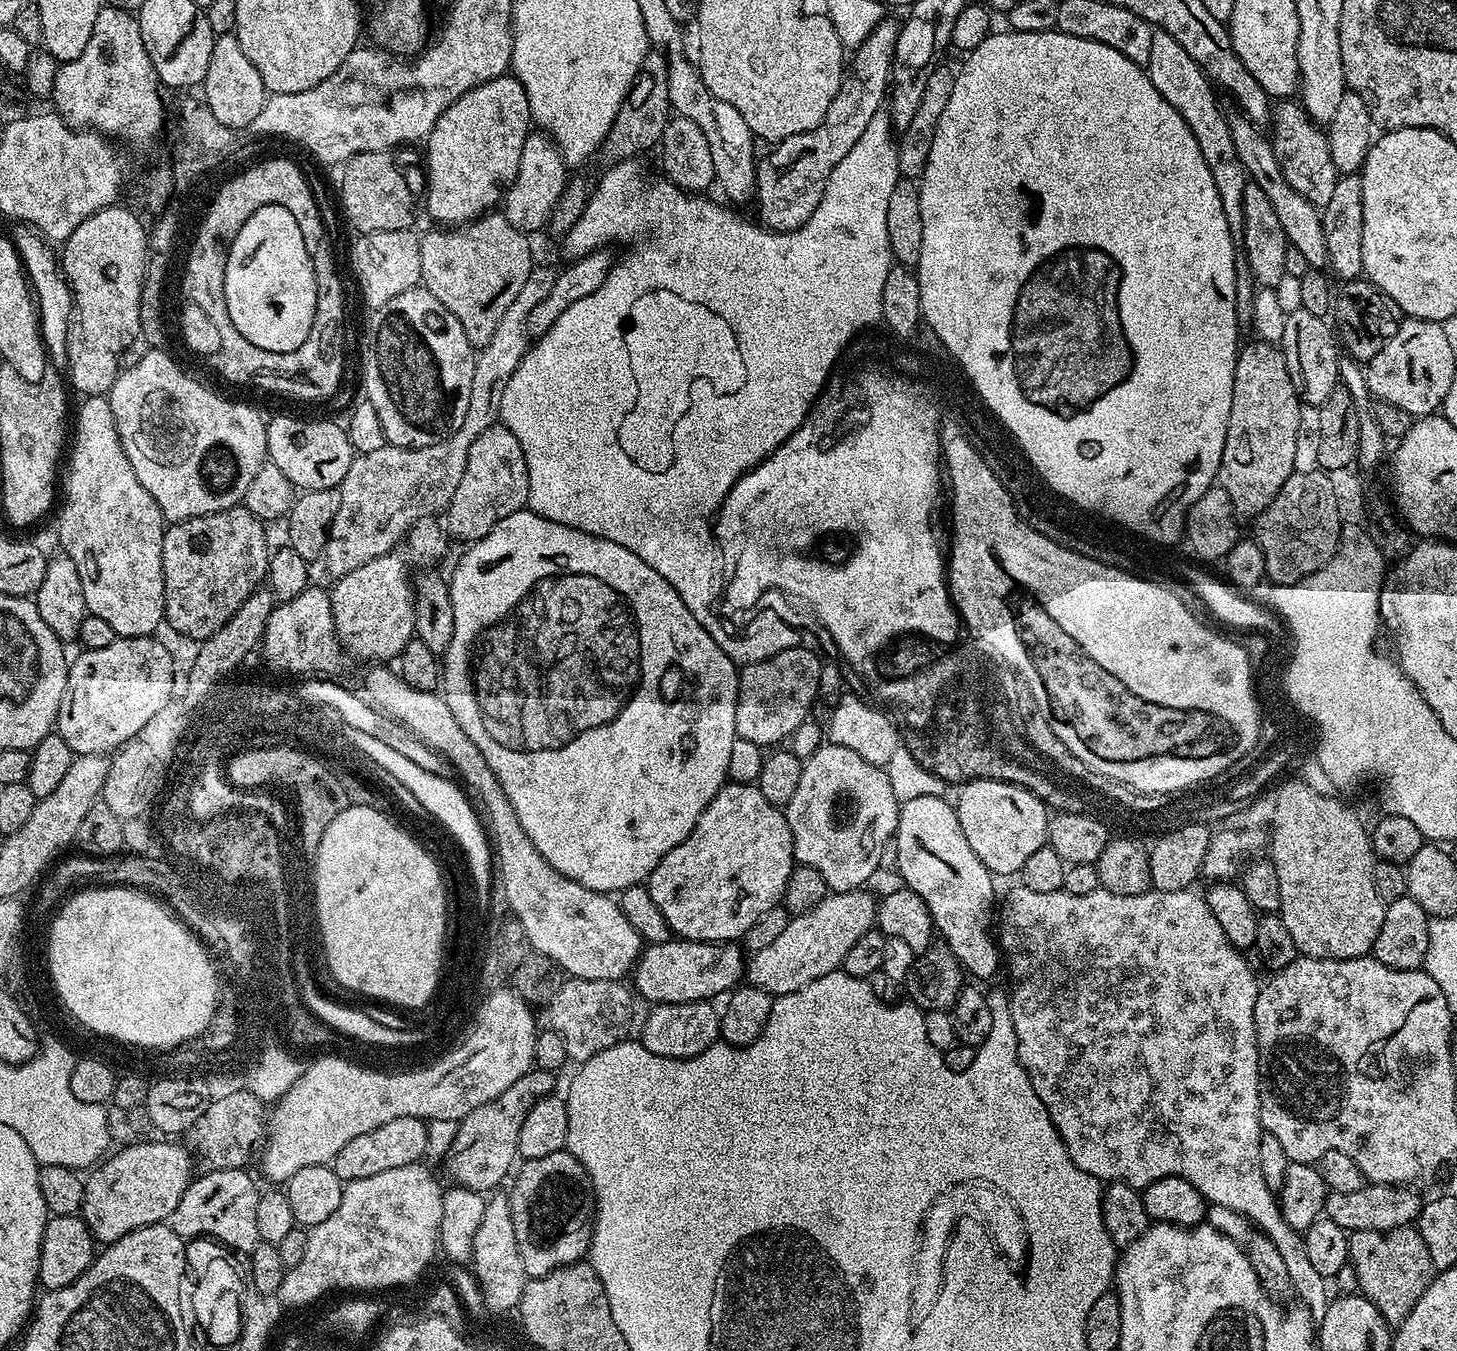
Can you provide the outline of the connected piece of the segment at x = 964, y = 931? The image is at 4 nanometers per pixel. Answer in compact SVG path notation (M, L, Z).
M940 797L910 798L901 803L894 848L895 844L896 868L904 879L901 880L903 887L926 902L935 931L944 935L941 936L943 943L960 960L965 973L980 980L990 979L1002 964L997 941L993 933L992 936L988 933L988 927L994 924L994 876L982 866L982 858L970 850L955 807Z

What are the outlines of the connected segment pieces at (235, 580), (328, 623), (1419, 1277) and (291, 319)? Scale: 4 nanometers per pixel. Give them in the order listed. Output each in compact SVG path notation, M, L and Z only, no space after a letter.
M237 506L189 520L169 523L162 538L162 570L164 571L164 619L178 635L189 641L208 640L238 608L265 583L268 574L268 536L264 533L265 521L250 514L250 510Z
M310 586L298 594L298 598L279 601L273 607L266 622L262 639L264 660L280 672L310 672L306 674L330 674L340 668L342 649L336 638L332 597L329 589Z
M1412 1226L1351 1233L1348 1237L1348 1262L1356 1275L1359 1295L1378 1306L1378 1314L1382 1314L1389 1326L1399 1326L1410 1310L1418 1306L1418 1298L1426 1294L1434 1275L1426 1242L1422 1242L1422 1234Z
M262 206L238 230L238 234L228 244L228 257L224 271L224 312L227 323L254 346L271 352L294 351L302 346L310 334L316 313L316 287L314 286L313 253L310 245L302 242L302 230L286 206Z

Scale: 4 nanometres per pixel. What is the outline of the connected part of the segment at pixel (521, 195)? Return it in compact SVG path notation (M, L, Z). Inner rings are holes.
M529 131L526 146L522 146L522 162L518 162L518 174L502 201L502 211L506 219L525 234L543 229L552 217L552 211L564 192L565 184L569 183L567 171L569 169L555 140L543 131Z

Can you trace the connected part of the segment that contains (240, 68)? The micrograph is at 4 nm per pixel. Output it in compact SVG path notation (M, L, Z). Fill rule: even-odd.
M235 34L216 37L214 50L210 50L210 66L206 66L206 78L202 85L203 103L207 104L210 114L222 122L222 126L233 130L251 129L254 118L262 114L262 106L266 99L266 89L258 70L250 58L238 46Z

